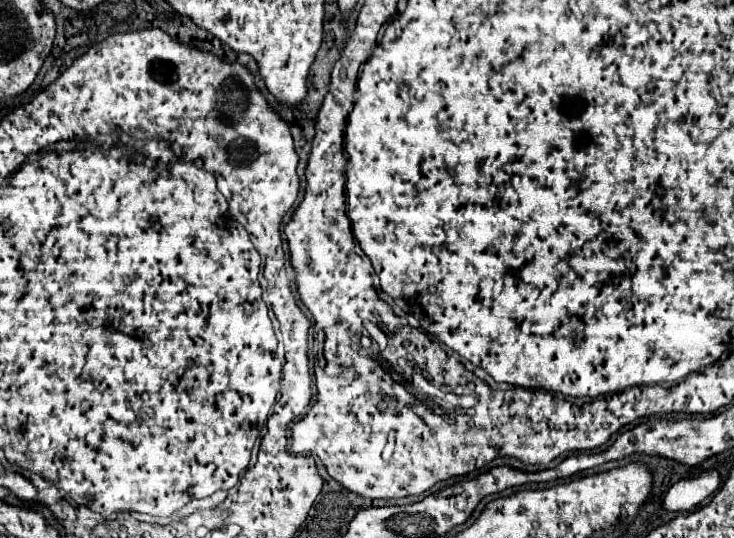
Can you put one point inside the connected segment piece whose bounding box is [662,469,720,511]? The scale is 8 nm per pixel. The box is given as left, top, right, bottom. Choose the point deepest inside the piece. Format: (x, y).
(683, 496)

